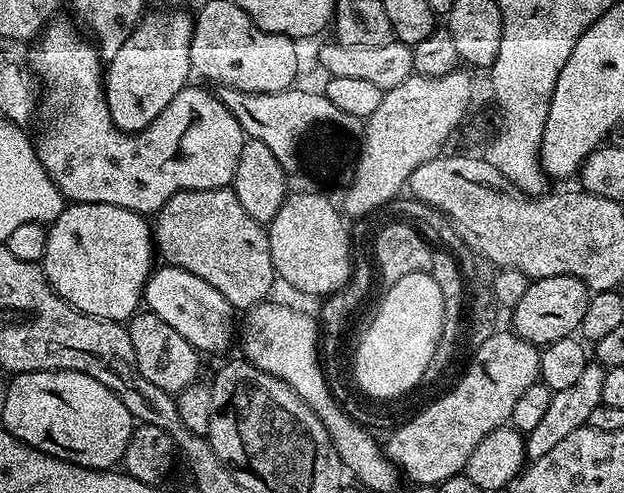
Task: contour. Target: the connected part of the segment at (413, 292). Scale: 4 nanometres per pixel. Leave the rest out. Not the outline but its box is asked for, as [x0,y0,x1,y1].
[356,272,444,400]

